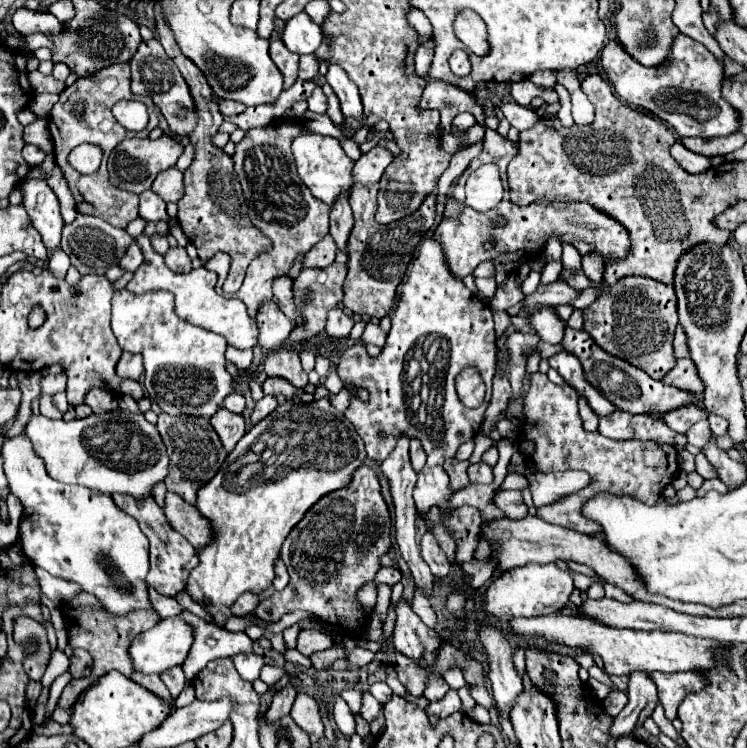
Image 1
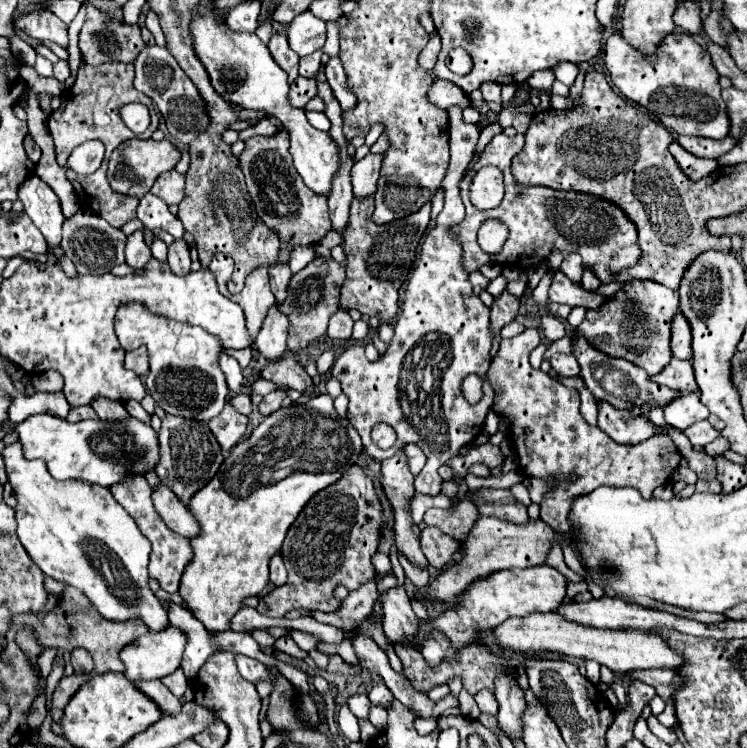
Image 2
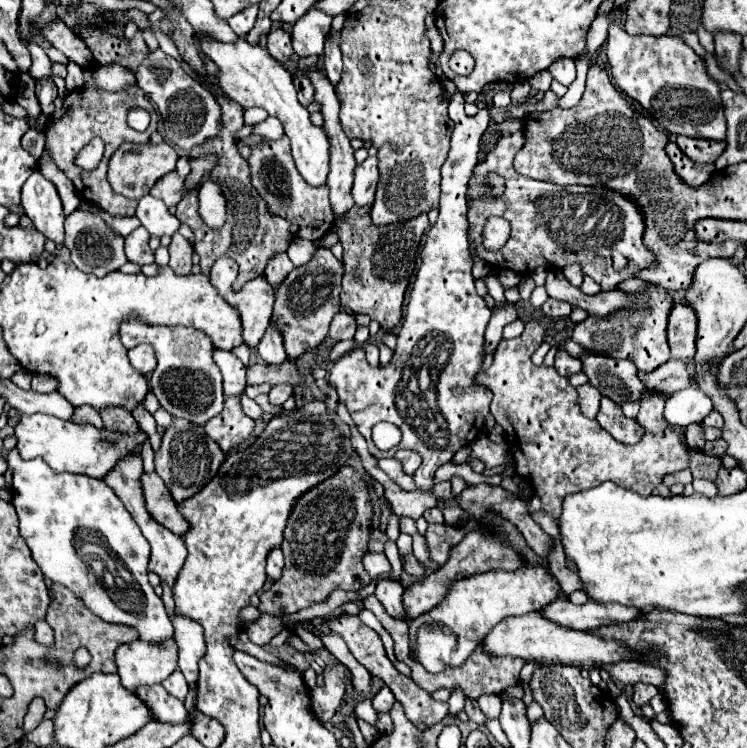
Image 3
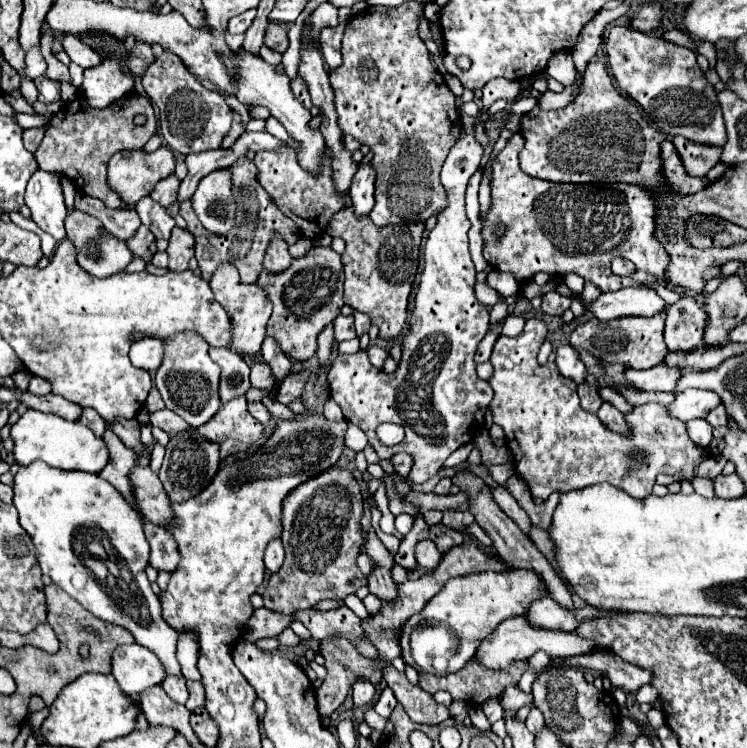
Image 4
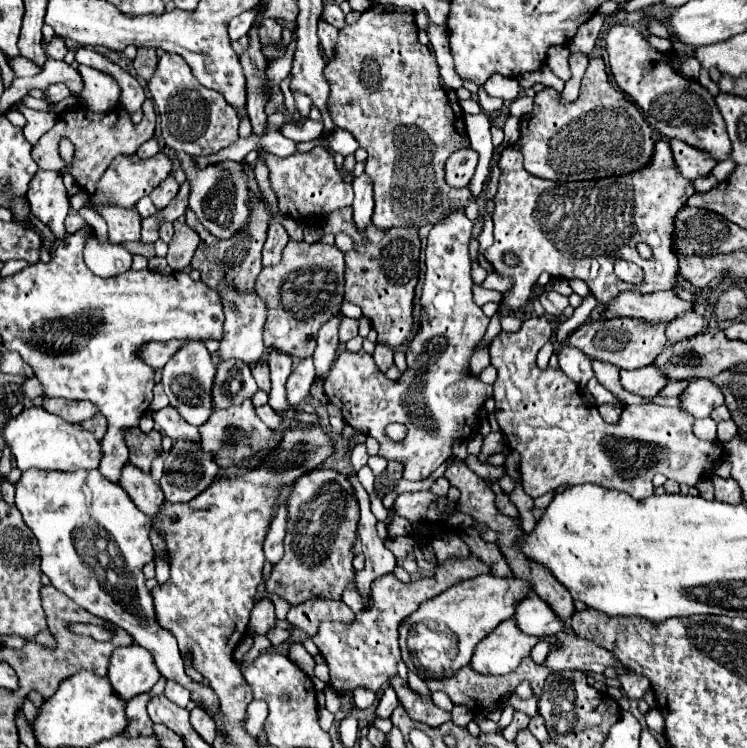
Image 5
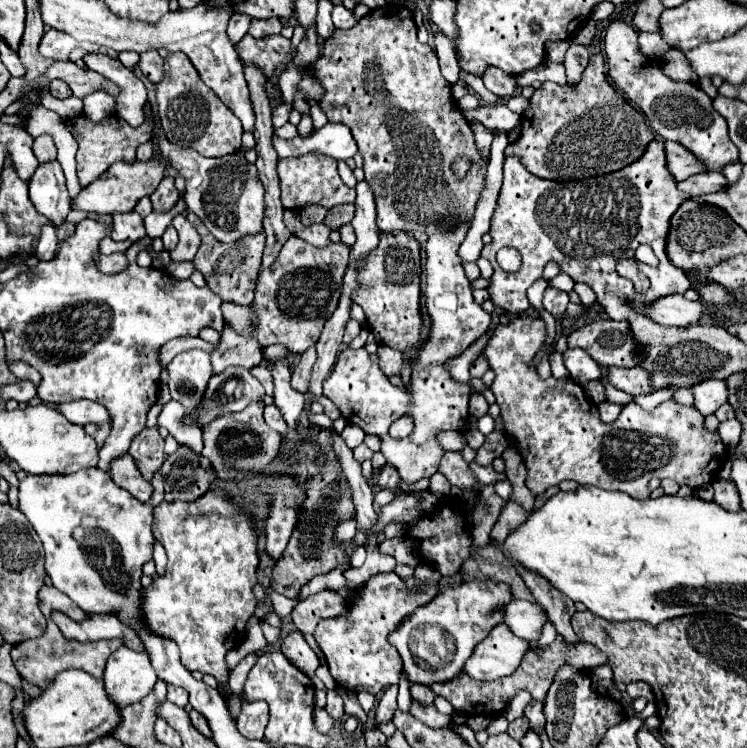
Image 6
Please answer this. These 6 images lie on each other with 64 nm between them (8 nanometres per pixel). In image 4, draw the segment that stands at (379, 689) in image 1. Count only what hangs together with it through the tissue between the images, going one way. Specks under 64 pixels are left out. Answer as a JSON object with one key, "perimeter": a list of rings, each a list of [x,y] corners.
{"perimeter":[[[384,688],[384,692],[380,694],[378,702],[374,704],[374,710],[376,710],[380,716],[388,718],[388,716],[390,716],[390,712],[394,710],[394,706],[396,706],[396,698],[394,698],[394,692],[392,692],[390,688]]]}

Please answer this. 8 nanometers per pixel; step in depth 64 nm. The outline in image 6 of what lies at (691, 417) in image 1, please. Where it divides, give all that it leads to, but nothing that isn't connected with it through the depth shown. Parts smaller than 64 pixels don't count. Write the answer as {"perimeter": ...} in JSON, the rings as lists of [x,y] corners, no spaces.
{"perimeter":[[[702,380],[700,384],[692,386],[694,394],[694,408],[702,416],[710,416],[716,412],[718,406],[728,402],[728,390],[722,380]]]}

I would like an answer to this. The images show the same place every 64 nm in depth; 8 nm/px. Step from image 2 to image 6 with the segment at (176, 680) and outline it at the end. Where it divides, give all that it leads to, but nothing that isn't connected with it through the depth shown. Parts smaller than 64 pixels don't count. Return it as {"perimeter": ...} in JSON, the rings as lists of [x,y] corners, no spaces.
{"perimeter":[[[168,684],[168,696],[166,698],[170,702],[174,702],[176,706],[180,706],[180,708],[186,708],[188,706],[188,692],[184,688],[178,688],[178,686]]]}

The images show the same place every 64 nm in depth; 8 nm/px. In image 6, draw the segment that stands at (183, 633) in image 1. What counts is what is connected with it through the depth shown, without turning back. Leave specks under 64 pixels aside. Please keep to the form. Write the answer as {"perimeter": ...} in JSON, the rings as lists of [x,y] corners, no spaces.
{"perimeter":[[[120,646],[106,664],[104,684],[108,696],[120,706],[134,704],[142,700],[152,686],[156,684],[158,676],[148,660],[148,652],[138,652],[128,646]]]}

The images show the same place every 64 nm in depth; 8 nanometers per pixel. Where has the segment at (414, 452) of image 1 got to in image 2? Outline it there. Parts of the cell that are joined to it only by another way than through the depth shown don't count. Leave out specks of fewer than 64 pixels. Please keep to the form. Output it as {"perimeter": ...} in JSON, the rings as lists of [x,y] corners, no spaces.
{"perimeter":[[[408,444],[406,446],[406,456],[408,456],[408,464],[410,464],[410,470],[414,472],[414,476],[422,470],[422,466],[426,464],[426,456],[424,452],[416,446],[416,444]]]}

